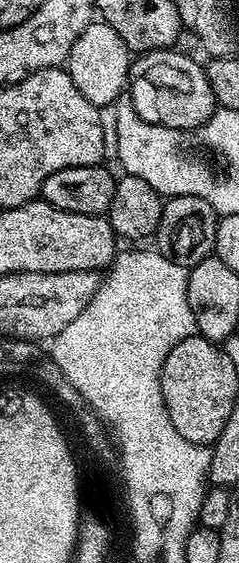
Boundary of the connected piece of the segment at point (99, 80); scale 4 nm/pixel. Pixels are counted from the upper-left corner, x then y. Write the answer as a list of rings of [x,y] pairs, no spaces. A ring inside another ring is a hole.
[[[95,19],[73,43],[65,67],[82,96],[100,108],[114,104],[122,96],[121,89],[124,90],[128,84],[132,62],[133,53],[121,39],[121,35],[103,20]]]

